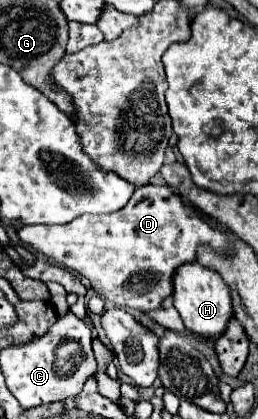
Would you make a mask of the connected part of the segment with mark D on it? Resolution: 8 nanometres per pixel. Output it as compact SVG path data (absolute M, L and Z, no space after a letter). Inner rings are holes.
M141 185L135 189L135 195L129 203L111 215L83 215L73 219L67 225L27 225L17 231L17 237L31 245L35 251L53 259L55 263L73 269L89 279L93 291L101 297L109 299L117 307L131 307L139 311L159 309L163 299L171 297L173 291L173 273L179 265L187 261L195 261L195 253L199 245L211 245L215 251L225 251L227 235L211 229L211 225L197 215L197 211L181 201L181 197L167 185Z

